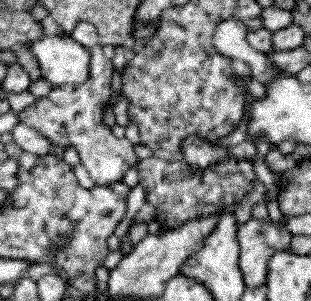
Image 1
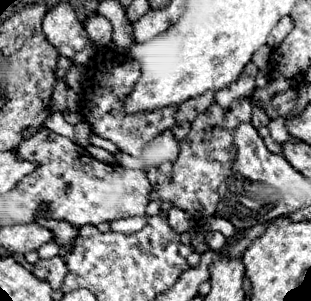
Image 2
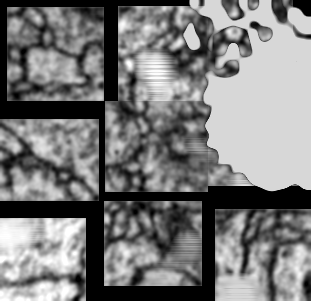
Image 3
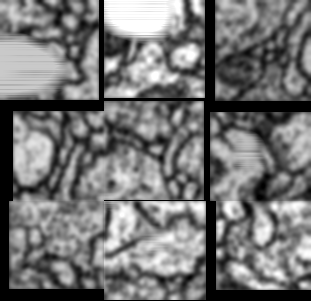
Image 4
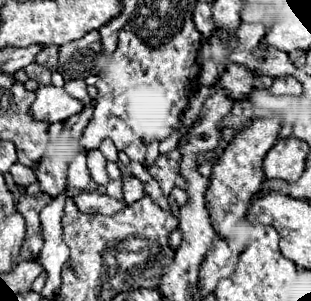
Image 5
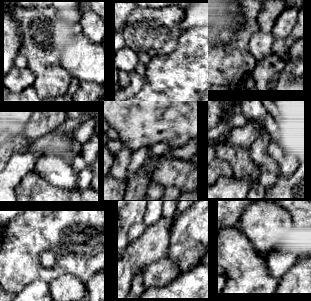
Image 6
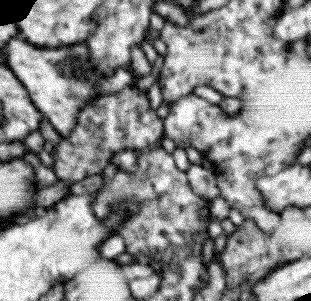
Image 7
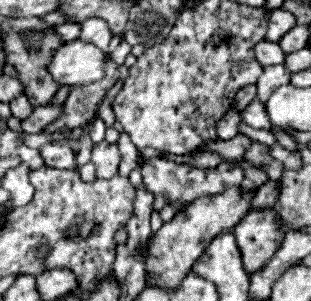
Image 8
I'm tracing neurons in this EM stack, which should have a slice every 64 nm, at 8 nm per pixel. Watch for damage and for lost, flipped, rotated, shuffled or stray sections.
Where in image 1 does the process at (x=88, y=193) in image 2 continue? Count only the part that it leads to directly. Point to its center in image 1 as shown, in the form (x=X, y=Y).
(x=72, y=116)

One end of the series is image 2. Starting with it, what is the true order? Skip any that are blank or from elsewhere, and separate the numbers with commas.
2, 3, 7, 1, 4, 8, 6, 5

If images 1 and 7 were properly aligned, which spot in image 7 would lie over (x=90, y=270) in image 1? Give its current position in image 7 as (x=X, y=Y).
(x=167, y=14)

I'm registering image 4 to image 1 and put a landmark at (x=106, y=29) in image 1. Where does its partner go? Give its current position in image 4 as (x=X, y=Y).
(x=276, y=79)

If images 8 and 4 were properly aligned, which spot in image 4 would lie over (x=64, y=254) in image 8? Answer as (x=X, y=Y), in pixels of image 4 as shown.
(x=165, y=81)

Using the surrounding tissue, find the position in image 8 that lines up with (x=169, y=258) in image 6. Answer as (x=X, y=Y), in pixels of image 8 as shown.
(x=161, y=265)

